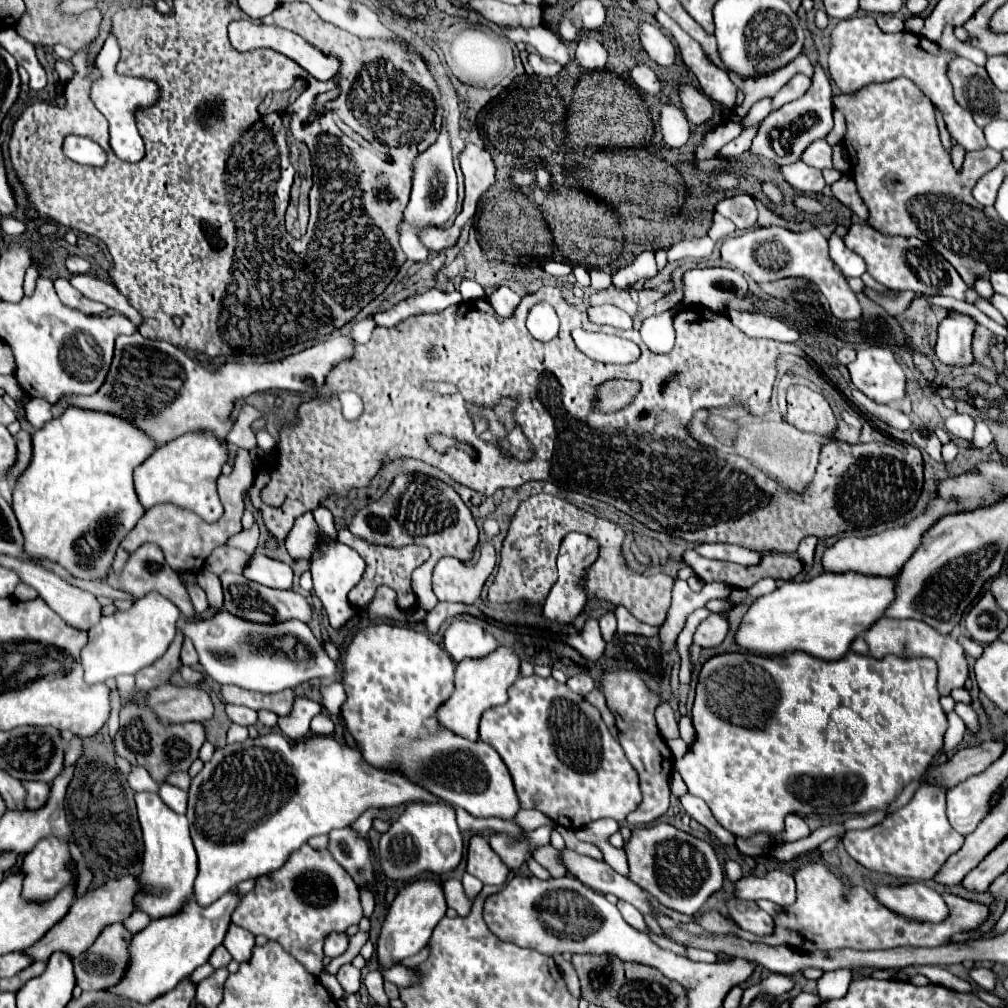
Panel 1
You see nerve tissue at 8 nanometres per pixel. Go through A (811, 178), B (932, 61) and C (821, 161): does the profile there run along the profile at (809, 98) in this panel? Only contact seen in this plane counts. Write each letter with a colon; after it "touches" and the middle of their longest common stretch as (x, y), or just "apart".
A: touches (790, 164)
B: touches (828, 75)
C: touches (809, 145)

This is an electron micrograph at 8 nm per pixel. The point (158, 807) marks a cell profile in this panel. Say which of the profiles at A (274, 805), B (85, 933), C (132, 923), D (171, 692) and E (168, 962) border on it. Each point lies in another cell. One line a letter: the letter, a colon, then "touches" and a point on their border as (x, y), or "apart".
A: touches (195, 851)
B: touches (140, 893)
C: touches (146, 912)
D: apart
E: touches (178, 911)

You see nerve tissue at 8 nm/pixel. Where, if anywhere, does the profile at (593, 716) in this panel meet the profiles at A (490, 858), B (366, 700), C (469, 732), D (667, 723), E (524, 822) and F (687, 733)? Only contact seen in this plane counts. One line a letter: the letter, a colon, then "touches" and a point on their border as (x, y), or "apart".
A: apart
B: touches (504, 766)
C: touches (495, 705)
D: apart
E: touches (541, 813)
F: apart

